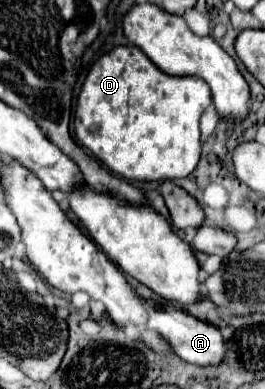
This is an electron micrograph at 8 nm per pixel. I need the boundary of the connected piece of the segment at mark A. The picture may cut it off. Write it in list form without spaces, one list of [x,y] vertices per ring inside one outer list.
[[[149,308],[149,314],[151,314],[151,318],[149,318],[147,326],[157,330],[171,344],[175,354],[179,358],[183,358],[185,362],[195,364],[195,366],[219,366],[225,360],[225,354],[227,354],[225,340],[221,336],[219,328],[213,326],[211,322],[199,320],[199,318],[191,316],[189,312],[183,312],[177,308]]]

